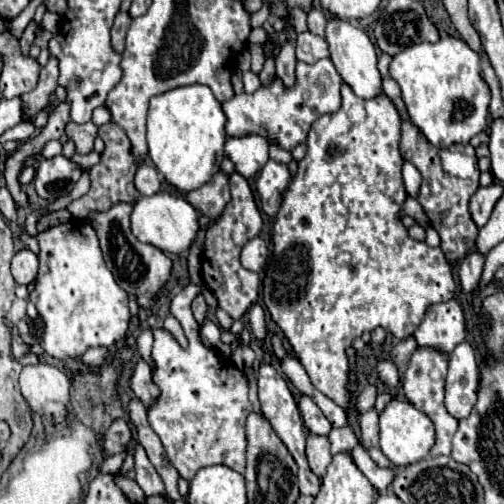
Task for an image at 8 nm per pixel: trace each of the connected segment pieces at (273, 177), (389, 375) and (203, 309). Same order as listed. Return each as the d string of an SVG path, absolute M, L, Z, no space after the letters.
M267 160L267 164L257 174L257 194L261 198L261 208L267 216L275 216L281 204L281 196L291 180L287 164Z
M379 362L377 370L379 370L379 378L381 378L385 384L389 384L391 388L399 384L399 372L397 372L395 364L391 364L391 362Z
M197 296L195 300L193 300L193 316L195 316L195 320L199 322L199 324L203 324L205 322L205 314L207 314L207 304L205 304L205 298L203 296Z

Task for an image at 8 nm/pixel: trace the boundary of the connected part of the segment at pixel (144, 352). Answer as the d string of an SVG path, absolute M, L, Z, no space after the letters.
M143 332L139 338L137 338L137 352L143 356L143 360L153 367L154 363L151 360L151 346L153 346L153 332Z

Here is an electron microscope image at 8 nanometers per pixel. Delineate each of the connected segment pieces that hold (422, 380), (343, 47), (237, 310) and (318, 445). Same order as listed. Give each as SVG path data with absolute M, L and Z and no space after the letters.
M417 346L415 352L411 354L407 370L403 372L403 378L401 378L407 400L411 404L415 404L419 410L423 410L435 424L435 444L429 452L431 458L451 454L453 434L457 430L457 420L451 418L451 414L447 414L447 408L443 406L443 378L447 374L447 362L449 362L449 354L443 354L441 350L435 350L429 346Z
M329 18L327 24L327 34L325 40L329 42L329 50L331 50L331 60L337 68L337 72L341 74L343 82L351 86L351 90L359 96L359 98L377 98L383 90L383 78L381 72L377 68L377 56L375 56L375 46L369 40L369 36L365 34L365 30L351 26L345 20L337 20L337 18Z
M233 172L229 182L231 182L231 200L225 206L223 214L219 214L215 224L205 234L205 250L201 254L201 276L205 286L219 300L219 308L225 310L231 318L239 320L247 314L247 310L259 296L259 276L241 266L239 254L243 244L261 232L263 220L247 180L239 176L239 172Z
M307 436L307 460L309 468L313 470L315 476L323 476L329 462L331 462L331 452L329 452L329 440L325 436Z

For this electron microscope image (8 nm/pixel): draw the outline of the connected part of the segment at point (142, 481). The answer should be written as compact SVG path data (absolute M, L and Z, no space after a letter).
M137 446L133 456L135 456L135 474L137 474L135 482L141 486L145 496L163 496L163 498L167 498L167 490L163 486L163 480L159 478L153 464L149 462L143 446Z

